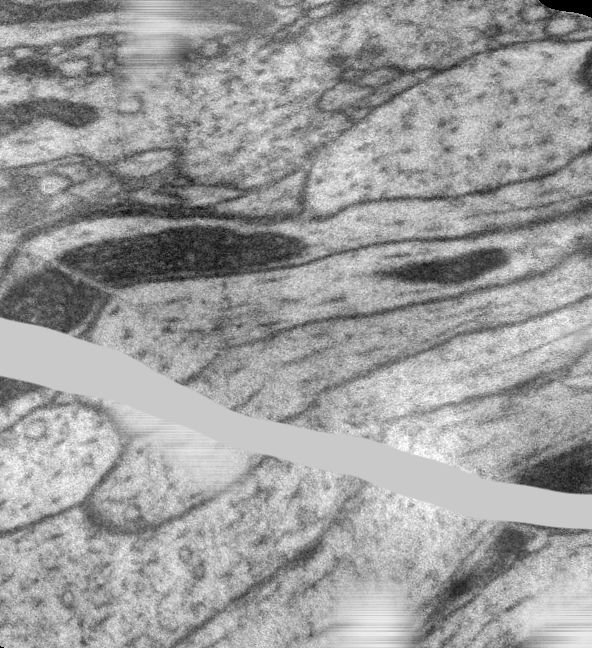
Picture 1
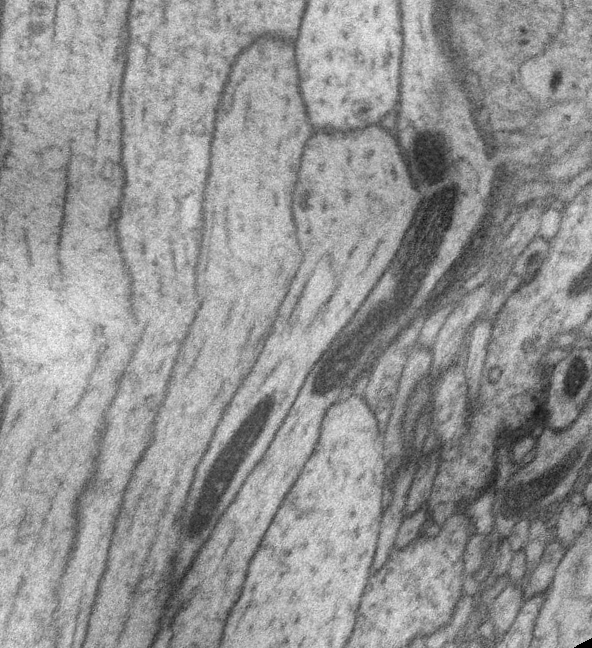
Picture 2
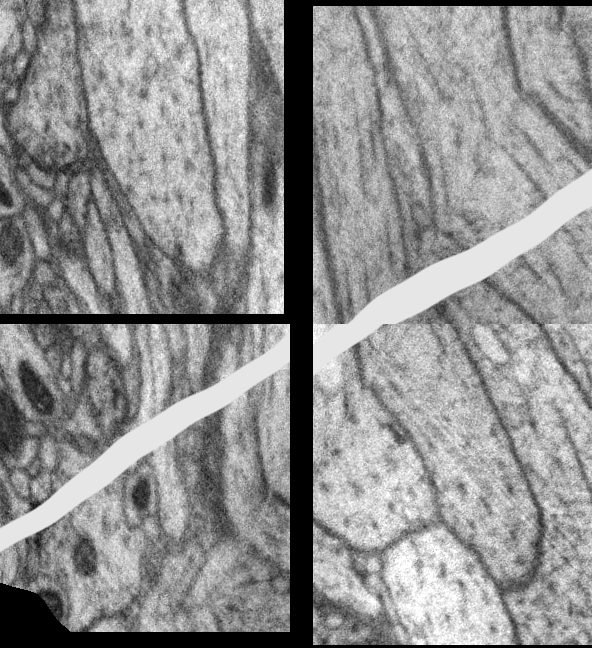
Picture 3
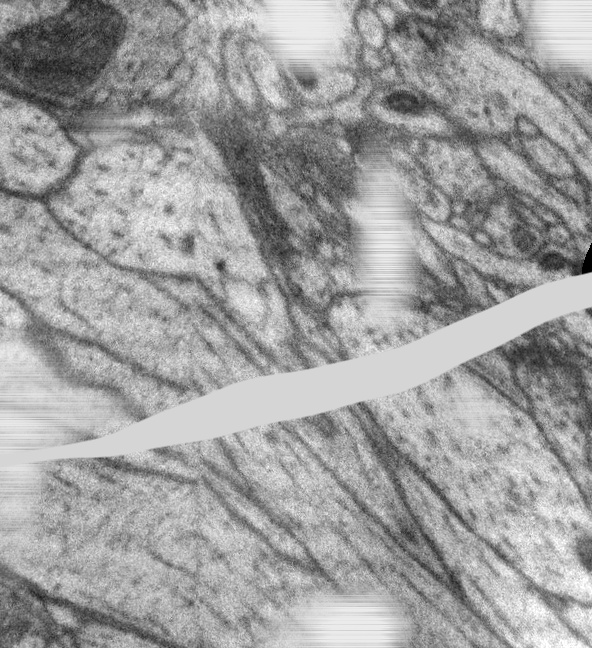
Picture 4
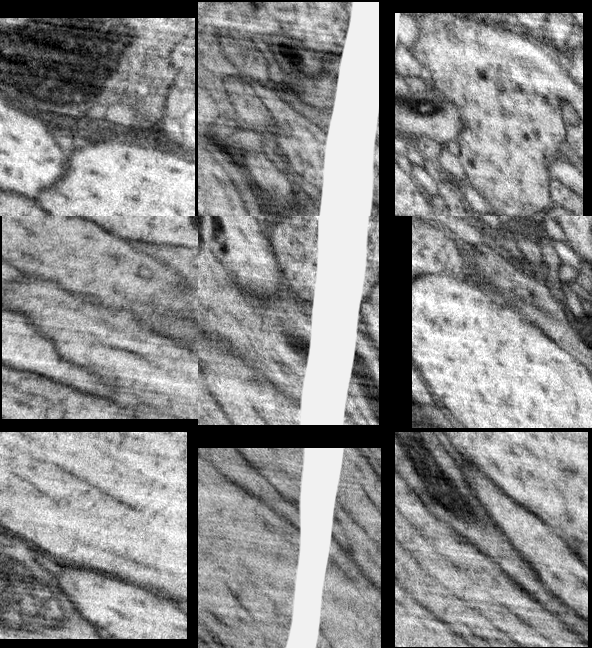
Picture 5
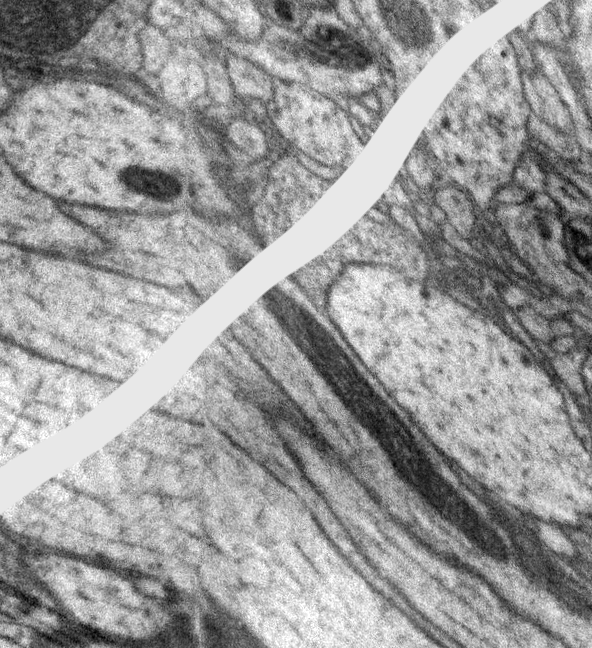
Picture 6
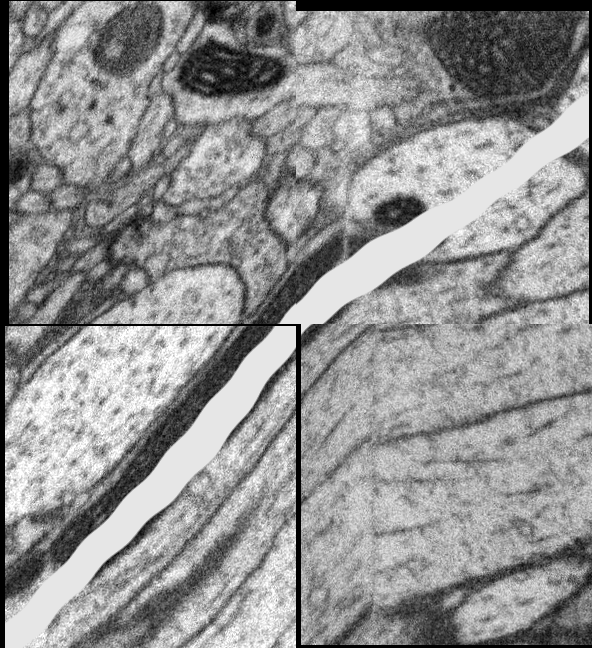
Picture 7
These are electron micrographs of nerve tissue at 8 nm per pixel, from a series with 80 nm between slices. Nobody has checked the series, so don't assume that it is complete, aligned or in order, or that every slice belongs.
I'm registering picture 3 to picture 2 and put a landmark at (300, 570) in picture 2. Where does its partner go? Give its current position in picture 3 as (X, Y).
(148, 79)

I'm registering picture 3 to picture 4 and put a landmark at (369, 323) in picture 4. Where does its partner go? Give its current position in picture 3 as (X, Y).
(190, 236)

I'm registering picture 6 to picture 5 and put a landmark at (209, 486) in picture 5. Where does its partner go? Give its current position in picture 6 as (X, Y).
(227, 460)

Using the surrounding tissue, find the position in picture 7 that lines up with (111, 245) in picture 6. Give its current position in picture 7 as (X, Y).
(440, 307)

